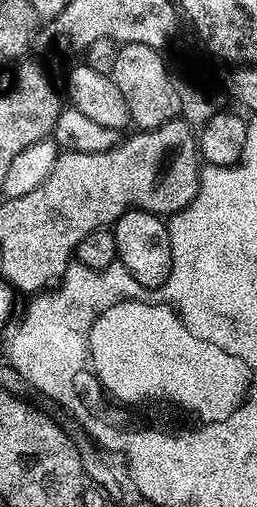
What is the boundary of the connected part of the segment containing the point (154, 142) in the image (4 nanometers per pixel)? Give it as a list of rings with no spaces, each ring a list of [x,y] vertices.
[[[181,117],[172,119],[168,124],[160,124],[156,128],[151,130],[138,130],[134,132],[131,138],[126,138],[119,141],[112,148],[108,148],[104,152],[76,152],[75,150],[68,150],[57,155],[58,159],[61,160],[62,164],[72,164],[72,182],[74,186],[78,184],[80,192],[84,188],[84,210],[82,210],[82,235],[88,236],[88,232],[96,232],[97,230],[105,230],[107,228],[113,227],[114,222],[120,216],[124,216],[124,212],[129,210],[147,210],[153,214],[159,216],[169,216],[172,214],[178,214],[188,206],[193,198],[196,196],[198,191],[198,180],[200,177],[200,155],[198,152],[198,143],[196,141],[195,131],[192,129],[190,131],[190,126],[186,122],[182,122]]]

